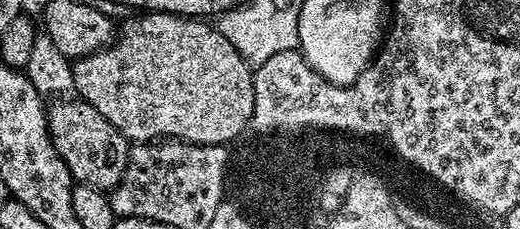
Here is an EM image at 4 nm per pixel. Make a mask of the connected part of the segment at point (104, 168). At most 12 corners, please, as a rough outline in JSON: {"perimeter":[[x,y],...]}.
{"perimeter":[[57,99],[49,134],[74,182],[112,191],[130,142],[91,103]]}

